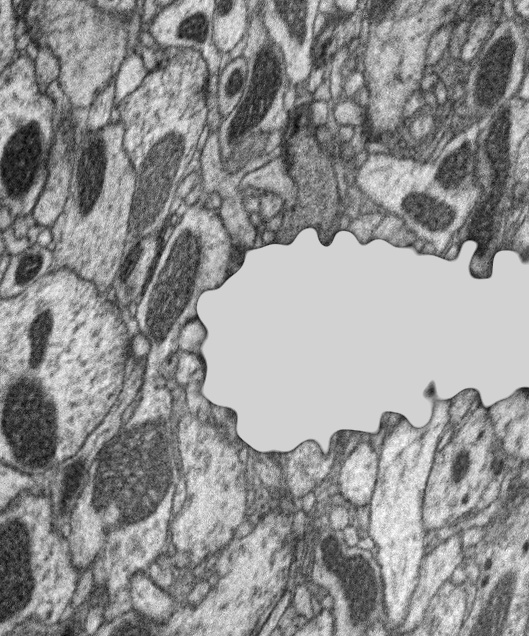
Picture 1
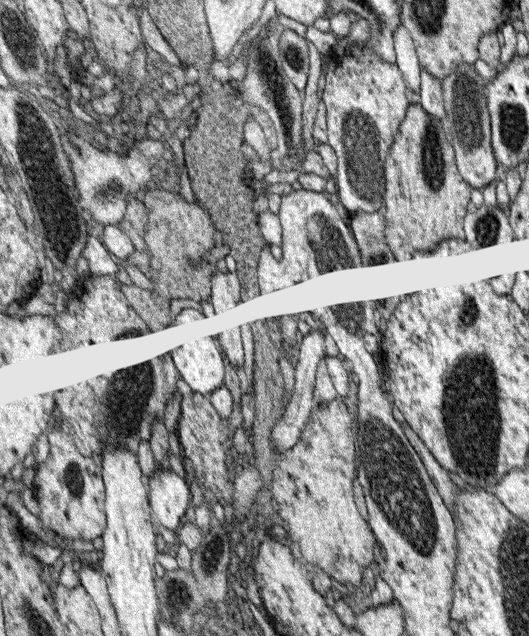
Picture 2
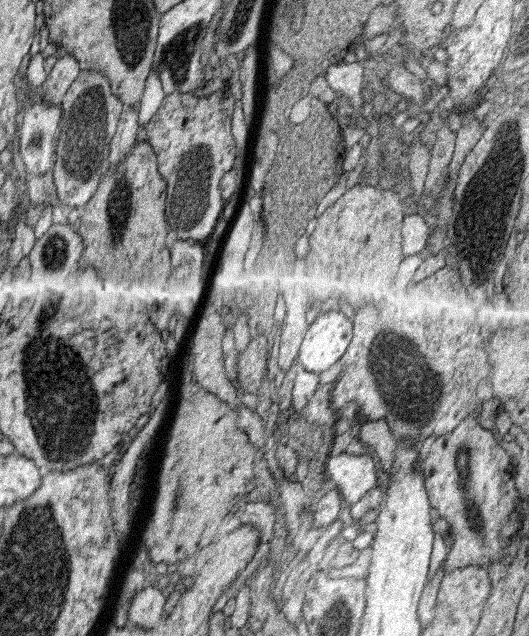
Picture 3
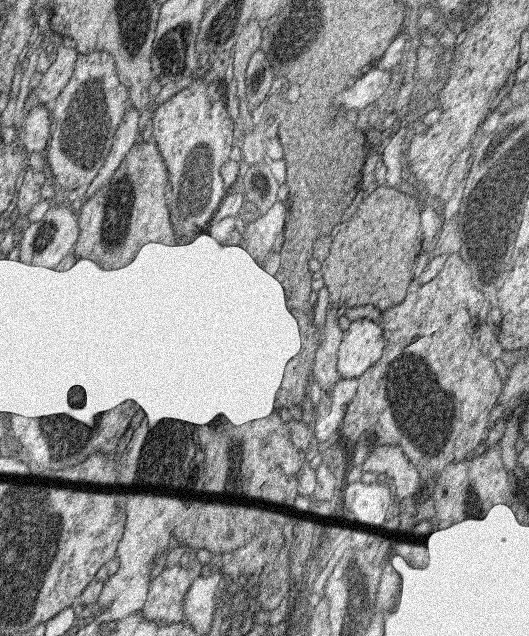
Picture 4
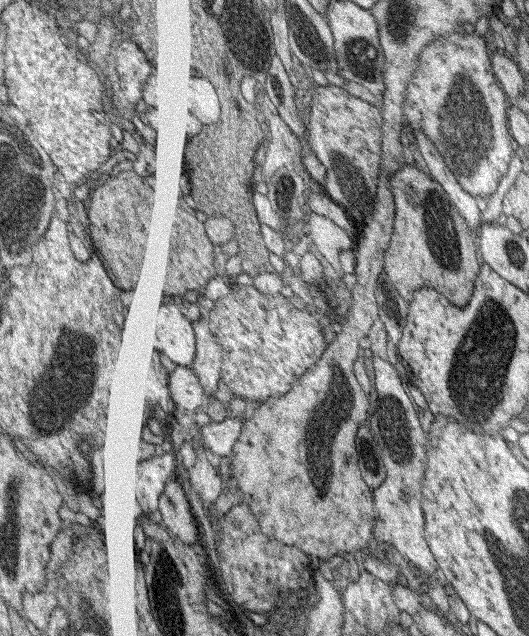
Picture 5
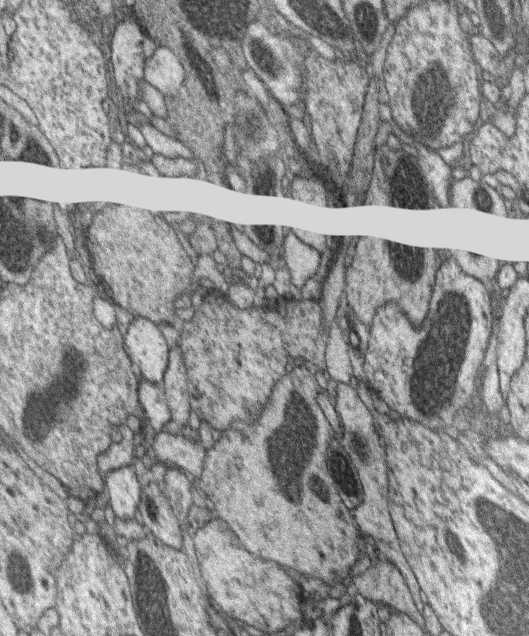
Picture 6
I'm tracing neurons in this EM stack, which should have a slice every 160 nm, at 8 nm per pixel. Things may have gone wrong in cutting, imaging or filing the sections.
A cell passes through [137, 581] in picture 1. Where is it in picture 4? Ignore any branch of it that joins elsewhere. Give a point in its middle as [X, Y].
[197, 603]

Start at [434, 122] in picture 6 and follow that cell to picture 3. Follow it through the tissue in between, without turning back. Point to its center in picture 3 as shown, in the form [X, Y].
[89, 112]

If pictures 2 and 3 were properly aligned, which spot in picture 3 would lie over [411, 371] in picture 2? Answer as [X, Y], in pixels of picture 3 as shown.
[122, 375]

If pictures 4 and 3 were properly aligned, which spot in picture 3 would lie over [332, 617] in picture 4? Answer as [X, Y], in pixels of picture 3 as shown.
[311, 610]

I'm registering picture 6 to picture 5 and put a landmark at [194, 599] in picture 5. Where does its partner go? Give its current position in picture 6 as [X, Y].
[185, 610]

